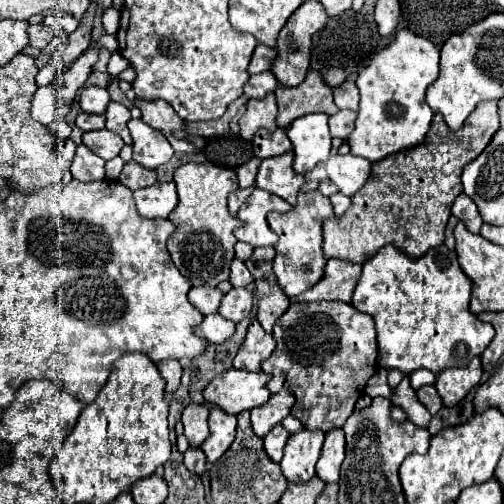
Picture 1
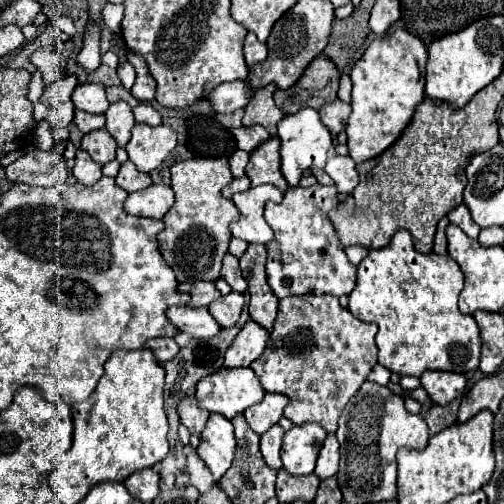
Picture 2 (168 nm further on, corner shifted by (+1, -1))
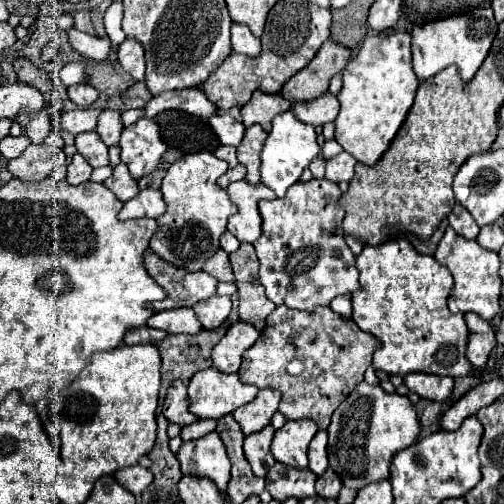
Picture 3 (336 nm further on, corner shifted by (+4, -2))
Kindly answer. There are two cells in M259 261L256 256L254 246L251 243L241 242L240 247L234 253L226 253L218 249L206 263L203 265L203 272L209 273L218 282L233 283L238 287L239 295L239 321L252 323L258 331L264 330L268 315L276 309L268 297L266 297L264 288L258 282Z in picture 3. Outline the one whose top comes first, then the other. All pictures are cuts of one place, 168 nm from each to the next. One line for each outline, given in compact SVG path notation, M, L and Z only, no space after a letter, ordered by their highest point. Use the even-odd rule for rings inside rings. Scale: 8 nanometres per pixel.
M241 242L236 252L229 254L229 261L233 269L235 284L238 287L239 295L239 321L252 323L258 331L264 330L268 315L276 309L268 297L266 297L264 288L258 282L259 261L256 256L254 246L251 243Z
M218 249L203 265L203 272L209 273L218 282L233 283L235 277L229 261L229 254L222 249Z

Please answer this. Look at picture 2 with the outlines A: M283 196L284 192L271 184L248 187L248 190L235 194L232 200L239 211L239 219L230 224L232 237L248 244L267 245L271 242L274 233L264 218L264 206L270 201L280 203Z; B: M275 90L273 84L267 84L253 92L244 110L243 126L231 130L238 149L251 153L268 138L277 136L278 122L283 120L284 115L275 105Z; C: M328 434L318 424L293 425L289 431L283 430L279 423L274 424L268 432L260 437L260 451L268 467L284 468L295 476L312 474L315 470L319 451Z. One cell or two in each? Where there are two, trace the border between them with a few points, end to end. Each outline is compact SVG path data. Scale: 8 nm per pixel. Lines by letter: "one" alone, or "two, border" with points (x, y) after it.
A: one
B: two, border (243, 126), (259, 124), (270, 136)
C: two, border (286, 431), (283, 434), (279, 453), (282, 466)

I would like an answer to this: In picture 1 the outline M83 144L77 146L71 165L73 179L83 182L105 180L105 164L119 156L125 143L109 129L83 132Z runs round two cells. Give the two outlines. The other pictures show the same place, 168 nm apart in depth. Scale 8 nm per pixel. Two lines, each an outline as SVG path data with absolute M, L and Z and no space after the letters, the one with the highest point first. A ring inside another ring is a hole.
M109 129L83 132L82 140L83 145L106 161L119 156L120 151L125 147L120 135Z
M83 144L78 145L75 152L71 165L73 179L83 182L105 180L106 160L98 157Z

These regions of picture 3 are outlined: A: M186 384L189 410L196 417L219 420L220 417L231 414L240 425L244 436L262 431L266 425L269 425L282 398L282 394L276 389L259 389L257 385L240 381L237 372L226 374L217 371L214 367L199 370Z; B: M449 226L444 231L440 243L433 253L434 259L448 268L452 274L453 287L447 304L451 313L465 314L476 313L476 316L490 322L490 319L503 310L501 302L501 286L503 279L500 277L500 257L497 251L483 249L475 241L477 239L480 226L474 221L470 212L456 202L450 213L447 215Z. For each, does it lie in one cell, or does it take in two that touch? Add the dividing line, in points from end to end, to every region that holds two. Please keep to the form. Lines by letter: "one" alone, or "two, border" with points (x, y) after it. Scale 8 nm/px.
A: two, border (259, 389), (252, 400), (238, 406), (230, 413)
B: two, border (449, 226), (464, 237), (474, 240)

